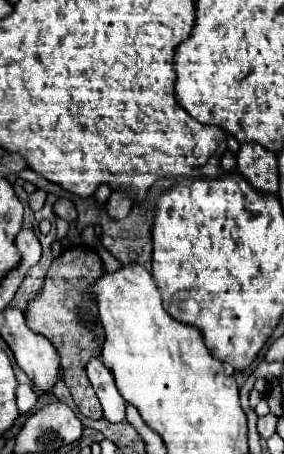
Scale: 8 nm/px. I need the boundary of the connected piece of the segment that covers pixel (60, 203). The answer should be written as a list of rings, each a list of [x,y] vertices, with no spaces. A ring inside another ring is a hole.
[[[60,198],[54,205],[54,213],[68,223],[72,223],[77,218],[77,210],[74,204],[64,198]]]

